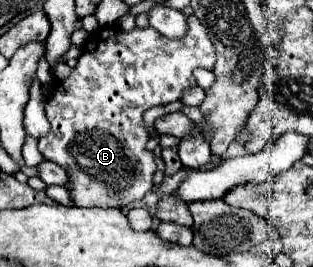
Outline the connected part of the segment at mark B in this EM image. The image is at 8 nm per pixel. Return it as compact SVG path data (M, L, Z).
M190 16L188 18L188 36L184 36L184 40L168 40L166 36L162 36L160 32L156 32L154 28L134 28L130 32L118 28L118 26L106 26L106 28L98 28L90 34L84 50L82 50L82 56L78 58L78 64L76 68L72 70L72 74L64 80L64 82L58 82L54 86L54 92L52 96L48 98L46 102L46 118L50 122L50 132L38 140L38 150L40 154L46 158L46 160L52 160L56 162L58 166L62 166L70 178L68 182L68 192L70 192L70 198L74 202L74 206L100 206L100 208L122 208L122 206L130 206L132 202L136 200L142 200L152 188L154 188L154 172L156 172L156 156L154 152L146 150L146 124L144 124L144 112L154 108L154 106L162 106L162 104L168 104L168 102L174 102L174 100L180 100L182 94L190 88L196 86L196 78L194 78L194 70L196 68L204 68L204 70L212 70L214 68L214 62L216 62L216 52L214 52L214 46L206 34L206 28L200 24L200 20L196 16Z

